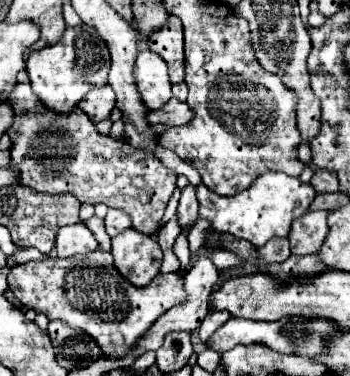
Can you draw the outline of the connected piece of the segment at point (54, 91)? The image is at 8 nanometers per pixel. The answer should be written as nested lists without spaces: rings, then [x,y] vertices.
[[[88,24],[74,28],[68,26],[64,36],[56,44],[30,54],[26,70],[30,74],[32,90],[40,96],[40,100],[52,110],[68,114],[74,106],[78,106],[78,102],[84,98],[84,94],[88,94],[88,90],[92,90],[94,86],[108,84],[110,52],[96,28]]]

